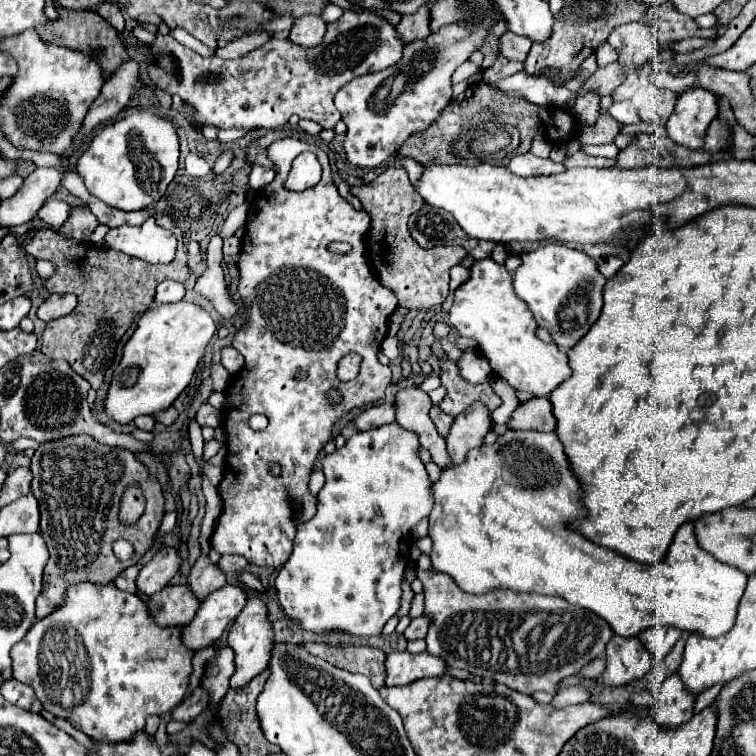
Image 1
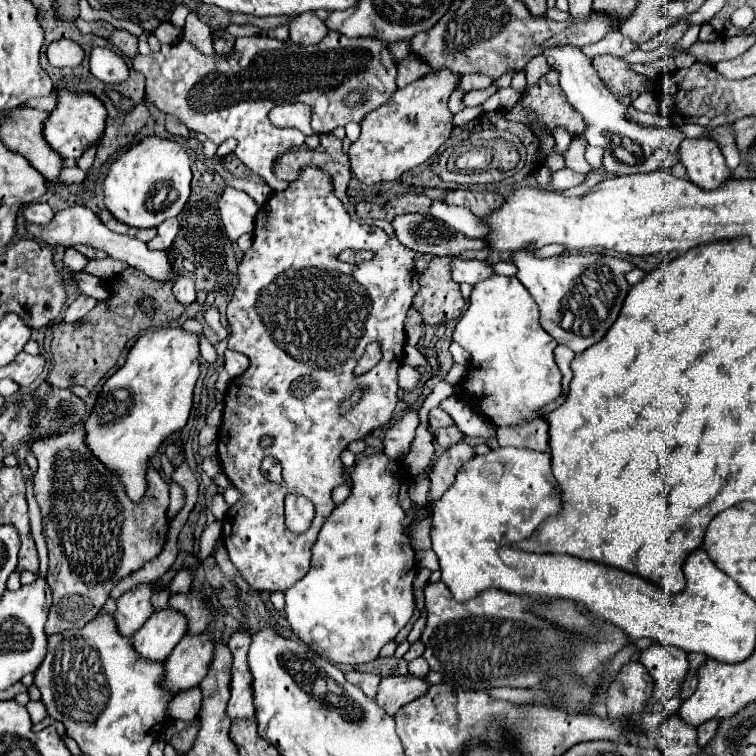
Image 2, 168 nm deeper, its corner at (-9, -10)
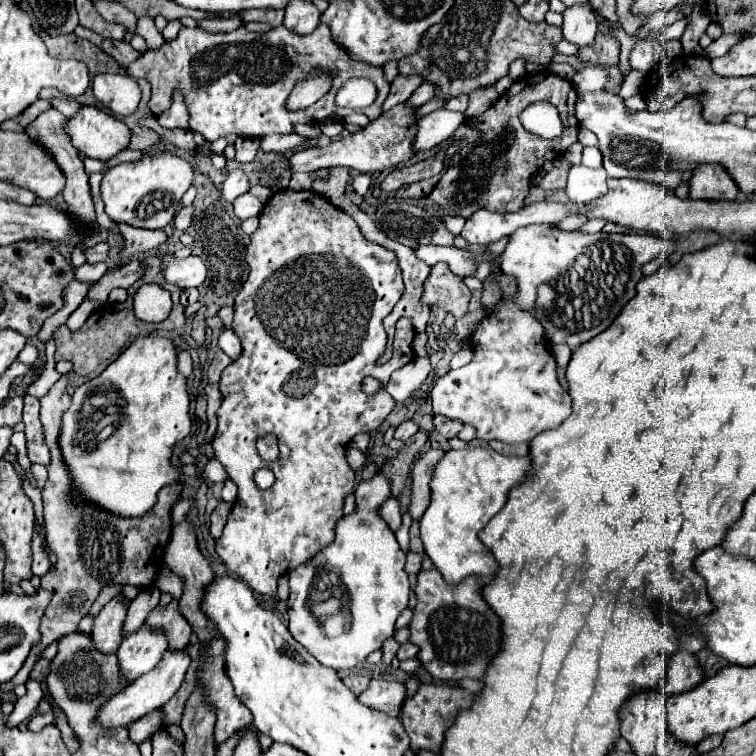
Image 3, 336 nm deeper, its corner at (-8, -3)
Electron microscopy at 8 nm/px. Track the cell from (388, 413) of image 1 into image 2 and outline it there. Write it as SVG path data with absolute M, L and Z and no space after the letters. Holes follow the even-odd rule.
M407 412L397 424L393 424L385 432L385 454L391 456L393 460L407 456L411 442L415 438L415 430L419 426L419 416L417 412Z

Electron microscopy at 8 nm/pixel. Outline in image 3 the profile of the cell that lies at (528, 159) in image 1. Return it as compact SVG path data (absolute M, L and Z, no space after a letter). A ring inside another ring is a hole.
M572 165L567 177L566 193L573 203L586 203L606 193L606 171Z

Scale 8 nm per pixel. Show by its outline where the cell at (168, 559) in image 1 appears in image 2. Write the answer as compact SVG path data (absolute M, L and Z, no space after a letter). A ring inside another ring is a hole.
M141 584L135 586L133 590L125 592L117 600L117 610L115 610L115 624L119 628L121 636L131 636L137 632L137 628L153 614L151 608L151 594L155 594L151 584Z

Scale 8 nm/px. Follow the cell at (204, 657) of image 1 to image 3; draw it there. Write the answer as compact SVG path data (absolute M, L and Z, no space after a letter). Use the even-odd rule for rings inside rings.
M154 709L152 713L148 713L146 717L138 719L136 723L132 723L130 727L130 737L136 741L136 743L142 743L144 739L152 737L154 733L158 733L162 729L162 709Z

